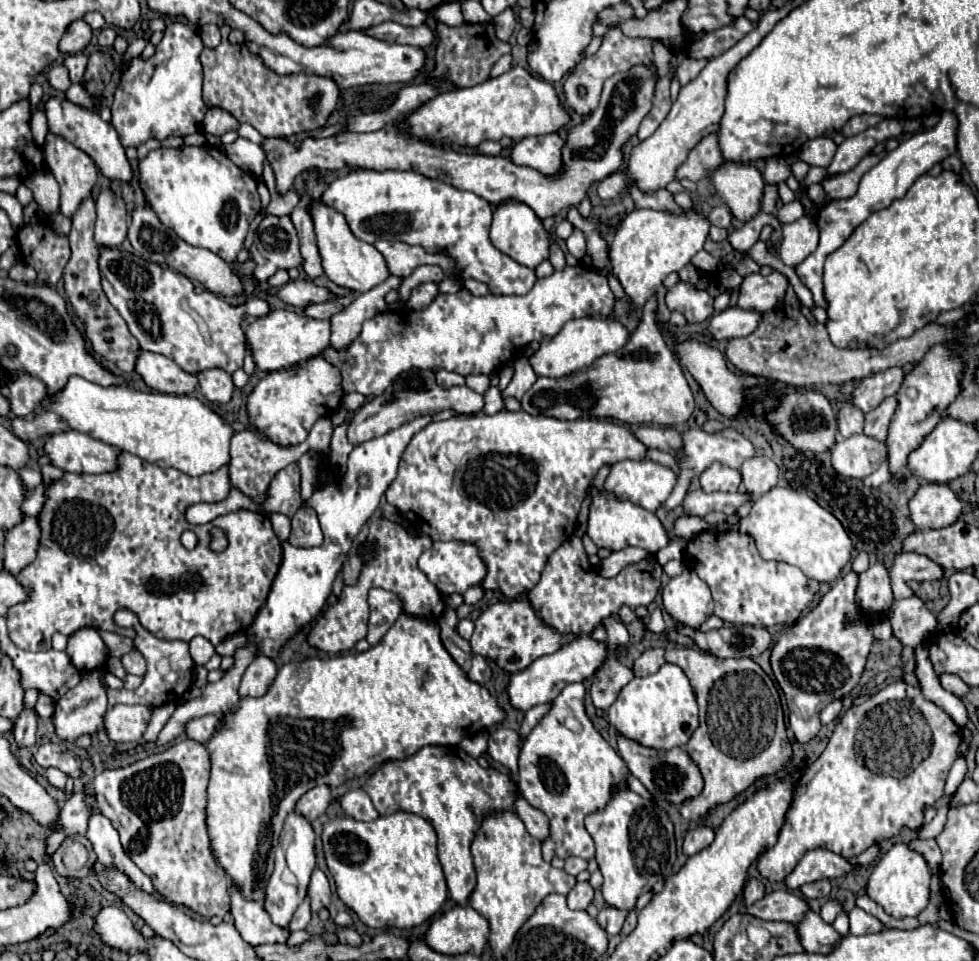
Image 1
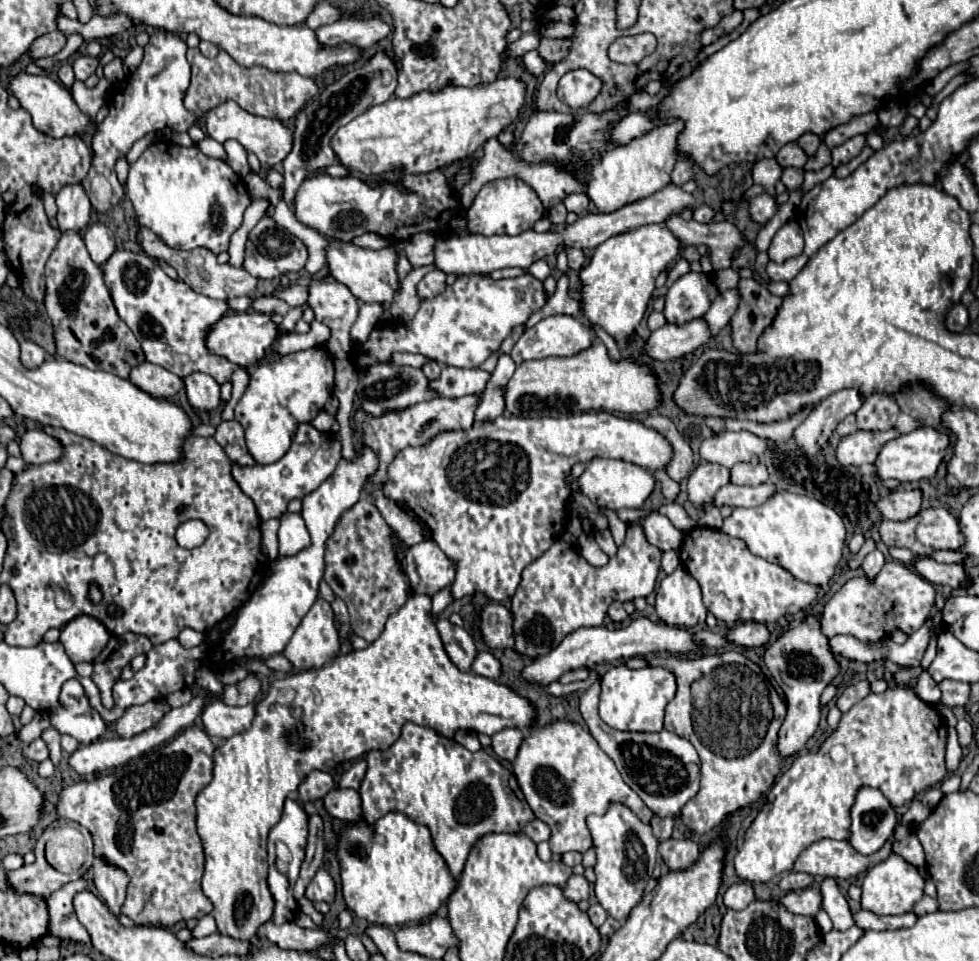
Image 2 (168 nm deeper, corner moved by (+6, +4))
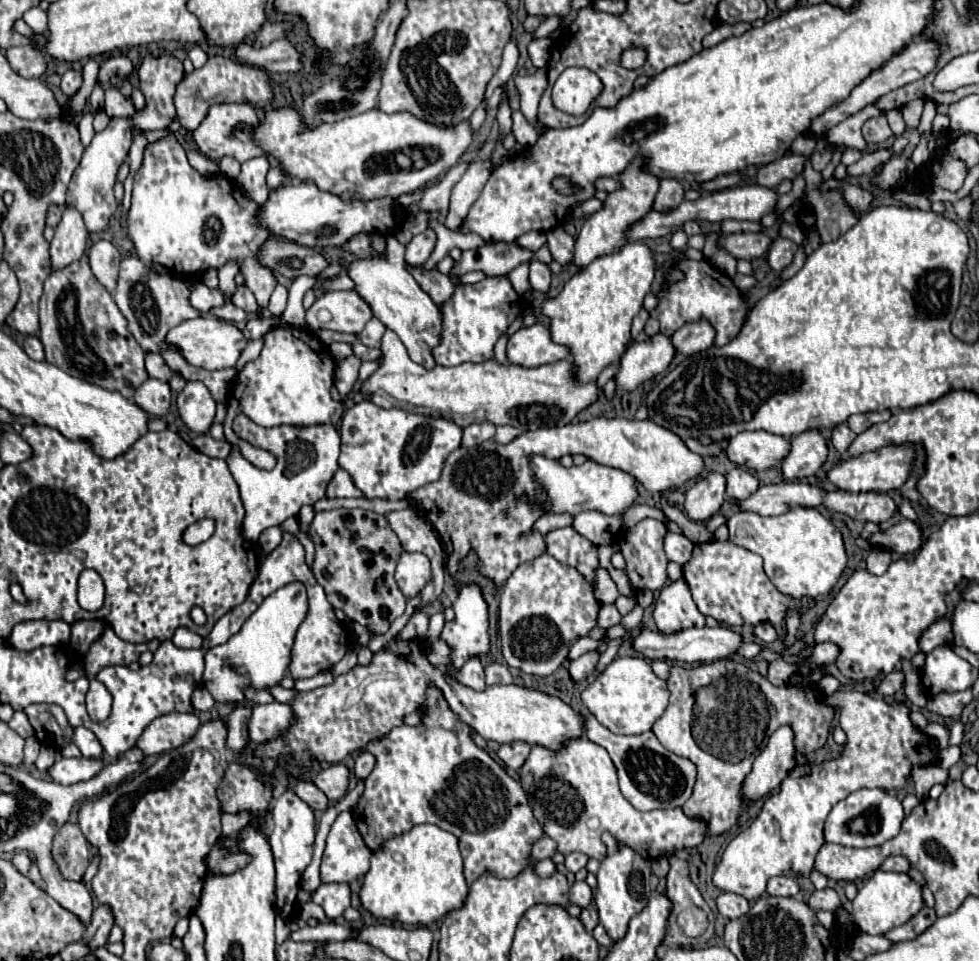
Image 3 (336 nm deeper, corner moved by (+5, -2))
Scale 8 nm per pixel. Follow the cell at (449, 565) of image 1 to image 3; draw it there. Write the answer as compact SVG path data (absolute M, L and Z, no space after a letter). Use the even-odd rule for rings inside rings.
M401 554L395 580L407 598L417 596L431 582L431 578L431 562L425 554Z

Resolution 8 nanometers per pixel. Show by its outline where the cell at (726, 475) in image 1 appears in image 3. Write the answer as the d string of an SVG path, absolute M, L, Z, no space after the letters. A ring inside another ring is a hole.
M709 472L685 492L685 512L695 522L707 522L725 500L725 476Z

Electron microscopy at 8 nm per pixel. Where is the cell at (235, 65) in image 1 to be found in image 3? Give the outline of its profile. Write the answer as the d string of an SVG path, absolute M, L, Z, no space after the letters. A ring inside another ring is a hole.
M215 54L207 60L207 64L203 68L193 70L191 74L185 74L181 84L177 86L175 108L177 108L177 118L179 118L181 126L187 132L191 132L191 130L199 128L199 122L203 122L203 118L207 118L207 110L215 104L241 102L241 104L251 104L253 108L265 108L273 100L275 100L273 82L265 70Z

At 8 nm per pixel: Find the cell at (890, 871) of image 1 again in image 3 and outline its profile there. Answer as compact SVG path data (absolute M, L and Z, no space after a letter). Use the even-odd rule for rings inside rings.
M877 870L869 880L865 880L857 898L853 900L853 918L861 932L867 934L885 934L895 926L905 924L923 908L921 886L911 880L907 874L899 872L883 872Z

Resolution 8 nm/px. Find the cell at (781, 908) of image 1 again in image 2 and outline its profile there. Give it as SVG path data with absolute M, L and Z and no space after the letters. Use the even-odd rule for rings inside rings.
M810 886L806 890L798 890L798 892L788 892L780 904L786 906L788 912L792 914L804 914L804 916L814 916L820 906L822 906L822 894L818 888Z

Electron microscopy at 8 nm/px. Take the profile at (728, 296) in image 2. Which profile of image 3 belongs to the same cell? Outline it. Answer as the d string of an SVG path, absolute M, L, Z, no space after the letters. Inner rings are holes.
M707 320L689 322L673 334L673 344L679 354L695 354L699 350L707 350L715 342L715 328Z

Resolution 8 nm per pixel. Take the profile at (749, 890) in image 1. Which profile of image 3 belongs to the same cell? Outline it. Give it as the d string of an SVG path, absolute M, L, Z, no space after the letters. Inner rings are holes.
M721 894L717 898L717 910L725 918L735 920L735 918L739 918L739 916L749 912L749 902L747 902L747 898L743 898L739 894Z

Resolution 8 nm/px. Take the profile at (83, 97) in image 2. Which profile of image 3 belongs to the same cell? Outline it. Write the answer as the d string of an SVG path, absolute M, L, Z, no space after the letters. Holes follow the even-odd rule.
M83 112L83 118L79 120L79 132L81 132L81 142L87 146L95 134L93 130L93 114L91 112Z

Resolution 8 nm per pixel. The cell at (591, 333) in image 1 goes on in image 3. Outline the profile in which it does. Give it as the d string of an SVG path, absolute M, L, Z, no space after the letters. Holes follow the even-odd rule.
M533 324L529 328L517 330L507 342L507 358L511 364L525 368L557 362L569 358L567 346L555 344L551 340L551 330L545 324Z

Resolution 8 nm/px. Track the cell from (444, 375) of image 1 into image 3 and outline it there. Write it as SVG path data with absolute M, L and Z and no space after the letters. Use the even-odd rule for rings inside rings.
M393 234L387 238L387 254L383 258L355 258L347 266L349 278L355 282L355 292L369 304L373 316L379 318L387 328L399 334L413 362L427 370L435 368L431 348L439 344L441 334L441 310L433 300L417 286L415 278L407 270L405 244Z

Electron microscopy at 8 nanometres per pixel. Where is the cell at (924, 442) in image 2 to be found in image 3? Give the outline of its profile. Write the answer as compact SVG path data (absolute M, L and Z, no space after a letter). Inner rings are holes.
M889 444L889 446L879 448L879 450L865 452L859 458L847 458L847 460L835 464L833 470L827 474L827 478L837 488L847 490L847 492L871 492L871 490L873 492L891 492L891 490L901 488L907 482L907 478L911 476L915 458L917 458L917 452L911 446Z

